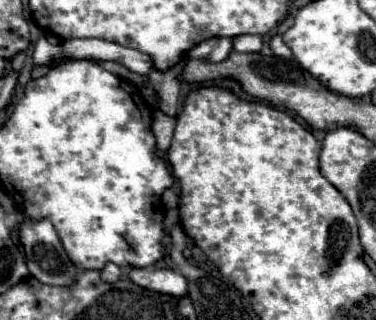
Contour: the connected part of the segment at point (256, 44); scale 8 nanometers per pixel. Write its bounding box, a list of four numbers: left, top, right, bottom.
[233,34,261,52]

